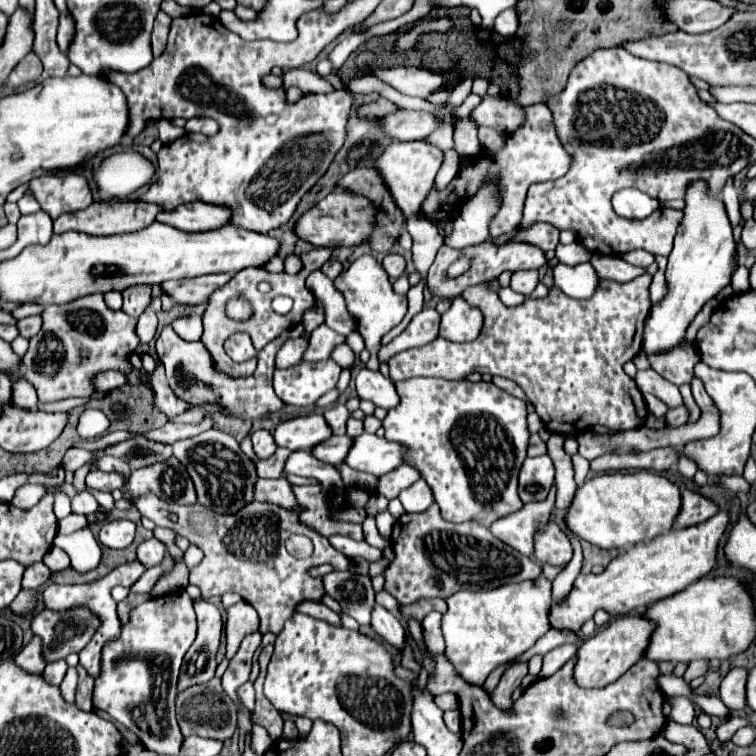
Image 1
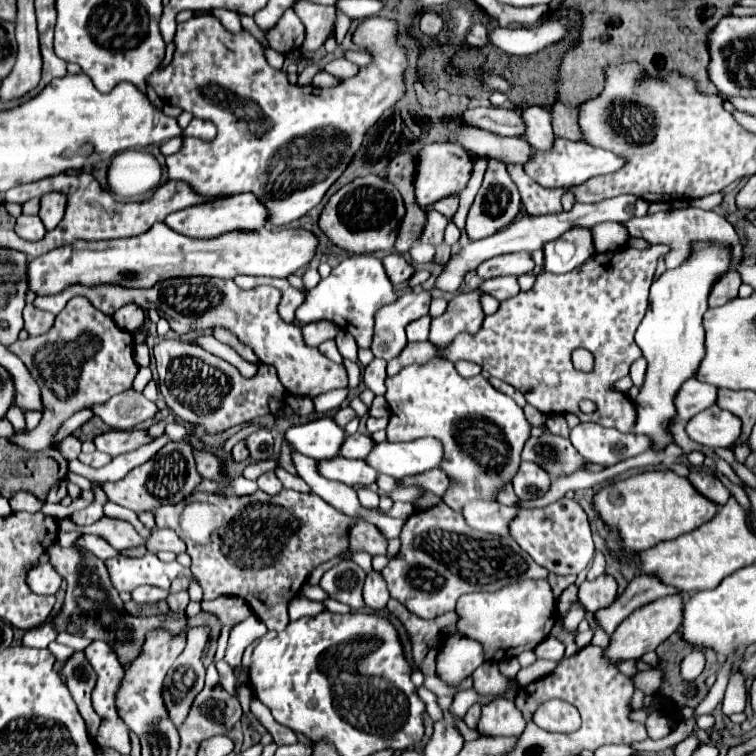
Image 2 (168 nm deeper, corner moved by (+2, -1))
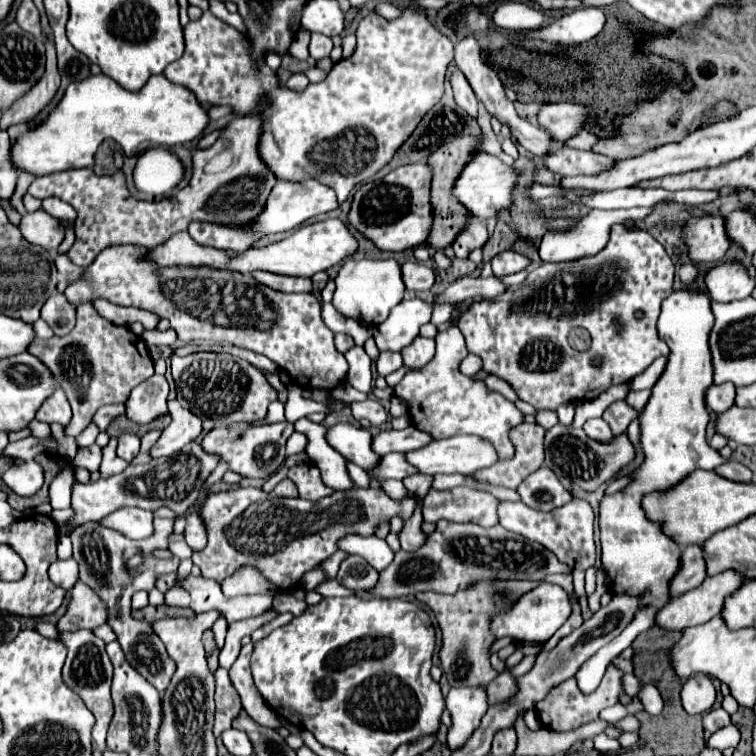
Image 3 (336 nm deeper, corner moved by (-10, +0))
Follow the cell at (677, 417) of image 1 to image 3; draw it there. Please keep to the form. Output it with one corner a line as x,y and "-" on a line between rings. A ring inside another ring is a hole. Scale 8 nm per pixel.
732,383
710,385
706,389
706,397
704,397
708,411
724,413
726,409
730,409
734,405
734,395
736,395
736,387

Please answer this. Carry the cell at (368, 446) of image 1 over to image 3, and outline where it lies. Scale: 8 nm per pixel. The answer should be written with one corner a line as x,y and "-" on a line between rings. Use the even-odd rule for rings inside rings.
452,435
448,439
430,441
428,445
406,453
406,461
412,463
412,467
416,467
420,473
426,473
426,475
438,475
438,473
462,473
462,475
468,475
468,473
474,473
478,469
494,465
496,459
498,457
496,457
494,447
488,441
484,441
484,439
476,437
476,435

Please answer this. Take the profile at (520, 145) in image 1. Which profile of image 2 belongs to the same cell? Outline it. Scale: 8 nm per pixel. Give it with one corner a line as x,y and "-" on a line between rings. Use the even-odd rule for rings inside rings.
556,138
554,148
550,152
536,150
536,154
532,154
532,162
528,162
528,166
524,166
524,170
540,186
546,186
546,188
564,188
566,186
568,188
568,186
580,186
594,176
606,176
606,174
618,172
624,164
626,164
626,160
622,156
616,156
608,150
594,148
594,146
582,144
582,142
568,142
564,138

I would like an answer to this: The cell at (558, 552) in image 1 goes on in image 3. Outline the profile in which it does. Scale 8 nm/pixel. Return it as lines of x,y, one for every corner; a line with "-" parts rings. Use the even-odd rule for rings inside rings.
574,497
568,505
560,509
552,509
552,513
540,513
536,509
528,509
524,503
500,503
498,507
500,525
512,533
520,533
530,541
536,541
550,549
558,561
564,561
570,569
586,571
596,563
596,543
594,543
594,511
588,501

